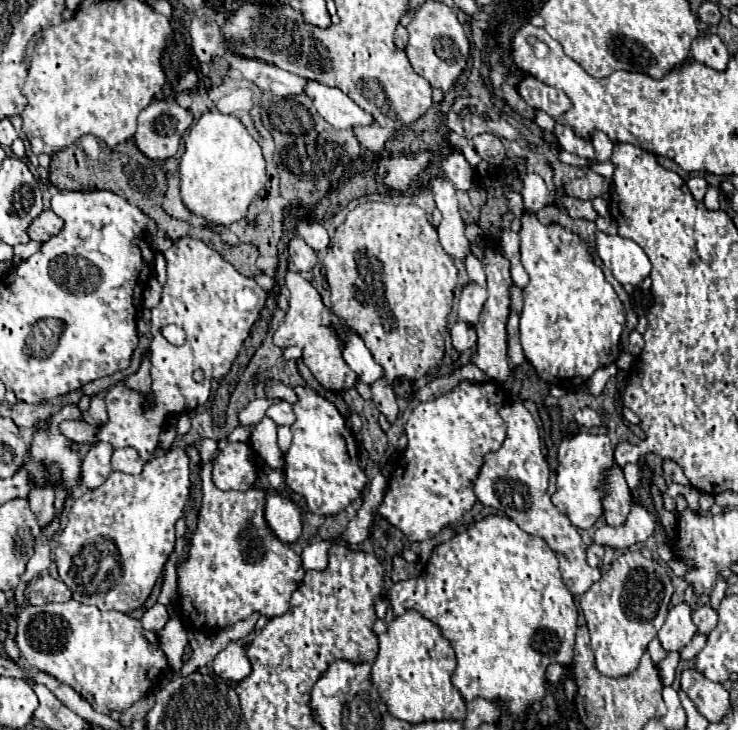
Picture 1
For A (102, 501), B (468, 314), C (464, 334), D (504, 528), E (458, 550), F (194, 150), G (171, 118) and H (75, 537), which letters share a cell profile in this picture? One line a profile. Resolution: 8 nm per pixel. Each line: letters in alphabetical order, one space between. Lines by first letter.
A H
B
C
D E
F
G

